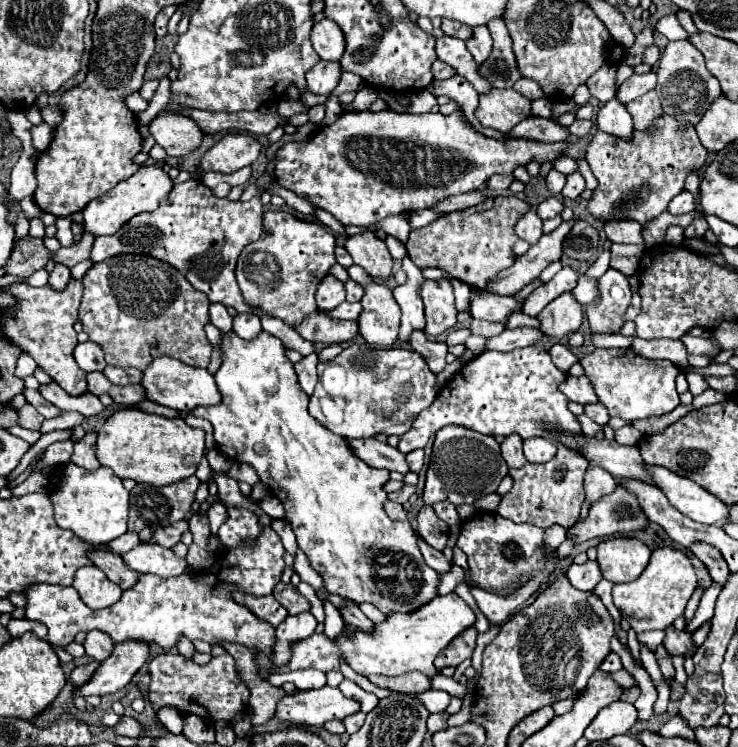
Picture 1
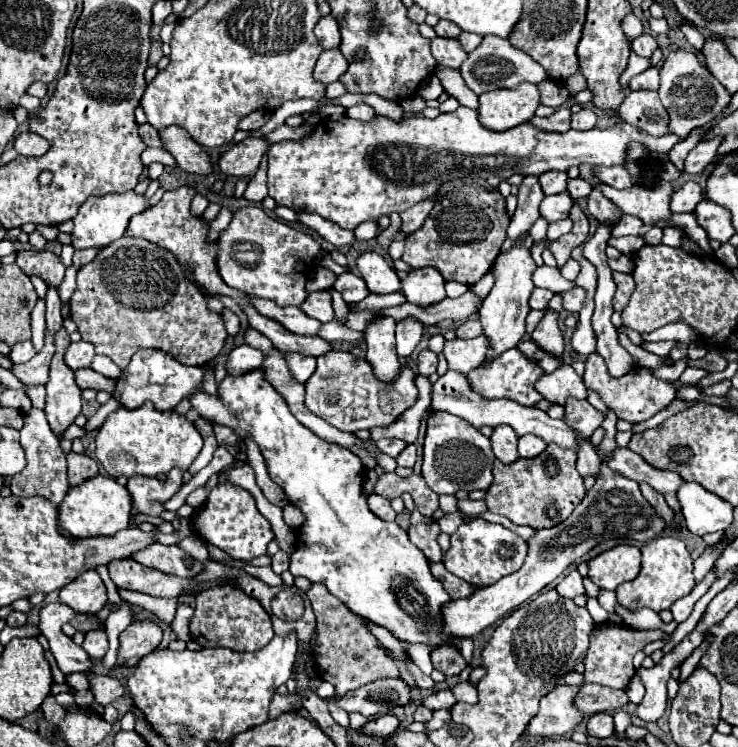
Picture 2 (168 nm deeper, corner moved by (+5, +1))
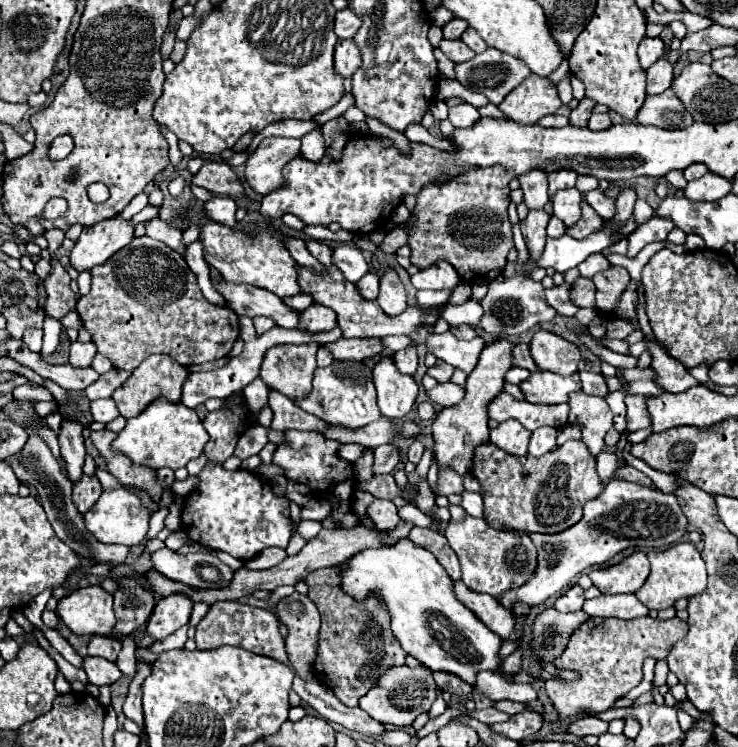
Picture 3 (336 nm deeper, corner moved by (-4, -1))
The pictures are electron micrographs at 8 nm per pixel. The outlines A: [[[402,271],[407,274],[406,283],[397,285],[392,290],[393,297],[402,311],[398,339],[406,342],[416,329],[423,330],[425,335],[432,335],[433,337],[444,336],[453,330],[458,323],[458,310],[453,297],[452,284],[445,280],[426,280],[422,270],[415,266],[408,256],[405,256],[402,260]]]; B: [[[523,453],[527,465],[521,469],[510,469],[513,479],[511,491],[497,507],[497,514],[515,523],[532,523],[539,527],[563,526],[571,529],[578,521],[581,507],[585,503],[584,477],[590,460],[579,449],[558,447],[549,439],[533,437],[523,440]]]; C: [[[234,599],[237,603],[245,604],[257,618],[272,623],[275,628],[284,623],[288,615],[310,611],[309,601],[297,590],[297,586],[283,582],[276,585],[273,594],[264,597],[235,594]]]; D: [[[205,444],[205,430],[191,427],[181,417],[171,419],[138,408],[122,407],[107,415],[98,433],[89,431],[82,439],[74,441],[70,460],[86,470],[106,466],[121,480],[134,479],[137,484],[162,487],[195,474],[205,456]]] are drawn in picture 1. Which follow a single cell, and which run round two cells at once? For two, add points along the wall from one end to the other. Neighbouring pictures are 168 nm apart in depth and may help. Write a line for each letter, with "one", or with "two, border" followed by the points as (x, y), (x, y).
A: two, border (426, 280), (421, 285), (419, 292), (425, 319), (422, 329)
B: two, border (558, 448), (547, 462), (528, 462)
C: two, border (273, 594), (280, 604), (289, 614)
D: two, border (98, 433), (95, 442), (95, 456), (101, 465)

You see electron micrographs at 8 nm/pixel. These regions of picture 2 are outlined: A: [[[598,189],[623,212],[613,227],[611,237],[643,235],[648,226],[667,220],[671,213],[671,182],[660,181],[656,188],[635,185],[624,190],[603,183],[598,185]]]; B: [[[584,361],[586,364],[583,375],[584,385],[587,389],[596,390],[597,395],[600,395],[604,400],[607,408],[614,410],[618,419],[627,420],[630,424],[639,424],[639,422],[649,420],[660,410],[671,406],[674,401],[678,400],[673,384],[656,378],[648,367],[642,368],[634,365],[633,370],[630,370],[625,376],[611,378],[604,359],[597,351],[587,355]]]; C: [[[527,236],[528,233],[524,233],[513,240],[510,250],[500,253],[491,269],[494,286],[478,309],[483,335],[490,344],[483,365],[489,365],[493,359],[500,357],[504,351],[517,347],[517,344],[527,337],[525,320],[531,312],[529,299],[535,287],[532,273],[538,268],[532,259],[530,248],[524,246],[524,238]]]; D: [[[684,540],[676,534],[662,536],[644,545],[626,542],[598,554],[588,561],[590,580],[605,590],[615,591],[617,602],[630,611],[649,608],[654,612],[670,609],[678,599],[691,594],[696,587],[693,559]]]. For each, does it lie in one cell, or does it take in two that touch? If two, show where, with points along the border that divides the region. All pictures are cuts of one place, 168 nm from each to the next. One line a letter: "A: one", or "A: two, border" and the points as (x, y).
A: two, border (623, 214), (635, 214), (647, 226)
B: one
C: one
D: two, border (639, 546), (640, 569), (636, 577), (624, 581), (615, 591)

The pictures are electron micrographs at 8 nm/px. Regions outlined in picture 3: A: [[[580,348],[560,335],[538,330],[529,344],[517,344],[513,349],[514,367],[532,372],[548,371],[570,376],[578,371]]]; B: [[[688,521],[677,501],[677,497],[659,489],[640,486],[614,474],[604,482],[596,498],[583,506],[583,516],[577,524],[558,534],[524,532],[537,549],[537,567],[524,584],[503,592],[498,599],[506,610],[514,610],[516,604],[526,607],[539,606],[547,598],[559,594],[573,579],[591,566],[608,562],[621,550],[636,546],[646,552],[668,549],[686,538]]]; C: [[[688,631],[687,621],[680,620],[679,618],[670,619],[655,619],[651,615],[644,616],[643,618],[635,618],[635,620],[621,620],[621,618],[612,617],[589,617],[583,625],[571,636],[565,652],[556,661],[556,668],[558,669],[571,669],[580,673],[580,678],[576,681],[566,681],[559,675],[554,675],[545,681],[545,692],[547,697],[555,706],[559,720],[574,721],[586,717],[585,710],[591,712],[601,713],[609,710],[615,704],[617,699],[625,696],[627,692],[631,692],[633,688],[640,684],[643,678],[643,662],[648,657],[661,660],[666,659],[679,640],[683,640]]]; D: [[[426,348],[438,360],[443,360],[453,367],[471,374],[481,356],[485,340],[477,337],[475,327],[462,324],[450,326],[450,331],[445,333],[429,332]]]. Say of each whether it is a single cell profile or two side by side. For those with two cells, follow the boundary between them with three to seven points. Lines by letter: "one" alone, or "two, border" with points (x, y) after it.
A: two, border (529, 344), (530, 355), (540, 370)
B: one
C: one
D: two, border (449, 331), (465, 340), (476, 337)

